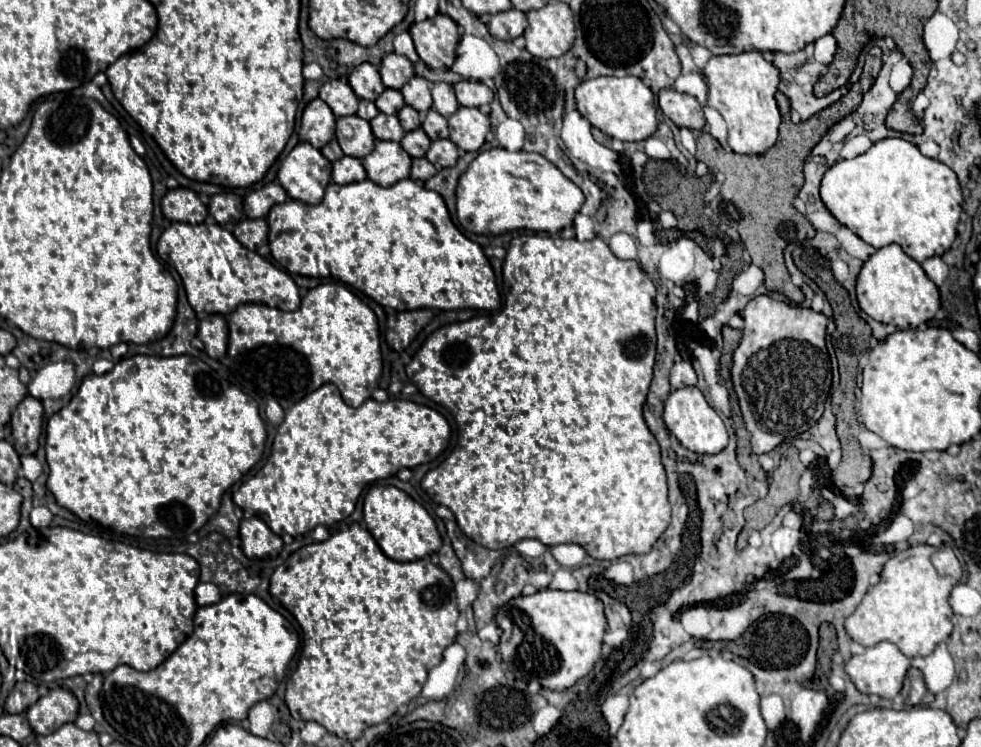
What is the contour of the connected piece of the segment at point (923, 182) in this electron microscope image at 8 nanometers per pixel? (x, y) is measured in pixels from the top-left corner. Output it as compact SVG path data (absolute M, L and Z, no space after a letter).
M883 139L859 157L837 161L823 175L821 199L833 217L865 243L875 249L897 243L917 263L951 247L963 211L957 175L903 139Z

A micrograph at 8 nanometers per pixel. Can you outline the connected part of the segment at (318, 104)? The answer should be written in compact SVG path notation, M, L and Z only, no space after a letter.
M313 99L303 111L299 140L307 141L313 147L321 149L333 139L333 135L335 135L335 115L331 107L321 99Z

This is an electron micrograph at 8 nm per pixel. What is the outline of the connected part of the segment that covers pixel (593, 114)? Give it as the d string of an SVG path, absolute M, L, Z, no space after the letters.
M595 77L575 89L579 113L605 135L621 141L643 141L657 131L657 111L651 89L639 77Z

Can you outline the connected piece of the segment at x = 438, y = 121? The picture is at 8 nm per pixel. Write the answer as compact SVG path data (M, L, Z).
M431 109L423 121L423 131L427 133L427 137L431 141L435 139L441 139L441 137L449 137L449 125L447 125L447 119L443 115L439 115L435 109Z

